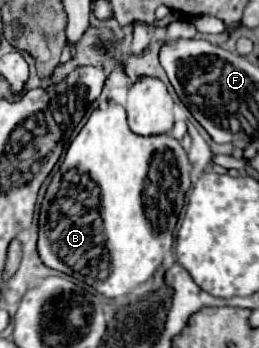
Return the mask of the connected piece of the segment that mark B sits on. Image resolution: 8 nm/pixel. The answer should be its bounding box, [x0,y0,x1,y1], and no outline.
[38,105,190,297]

